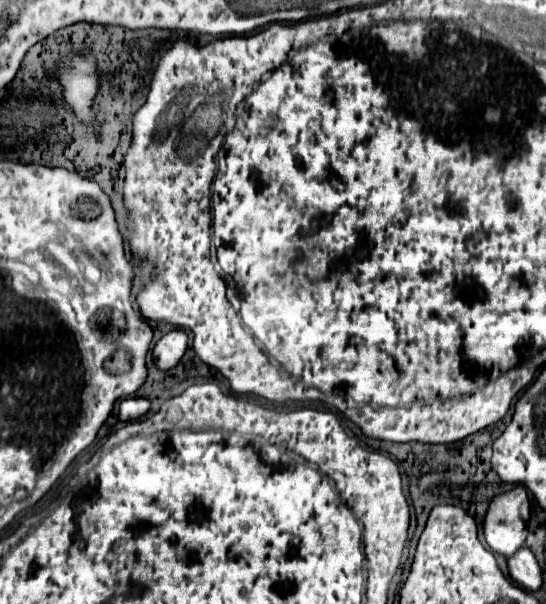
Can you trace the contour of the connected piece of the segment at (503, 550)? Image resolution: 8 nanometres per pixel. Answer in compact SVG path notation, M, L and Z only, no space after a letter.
M522 486L494 496L488 514L482 522L488 546L506 558L514 556L524 546L528 534L528 520L530 504Z

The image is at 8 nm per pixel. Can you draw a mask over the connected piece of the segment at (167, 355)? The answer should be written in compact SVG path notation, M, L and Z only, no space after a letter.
M176 328L176 330L164 334L164 336L156 342L156 346L154 346L154 350L152 350L152 354L154 354L154 364L156 364L160 370L170 370L170 368L174 368L174 366L180 362L180 358L184 356L186 346L188 346L188 336L186 336L184 330Z

